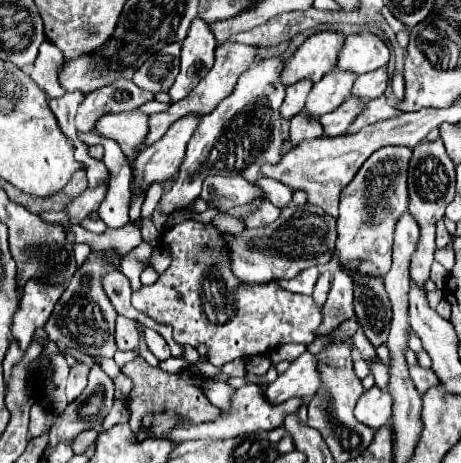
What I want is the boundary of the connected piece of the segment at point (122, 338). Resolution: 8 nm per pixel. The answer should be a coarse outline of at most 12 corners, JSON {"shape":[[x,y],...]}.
{"shape":[[117,319],[115,341],[121,351],[139,345],[137,321]]}

